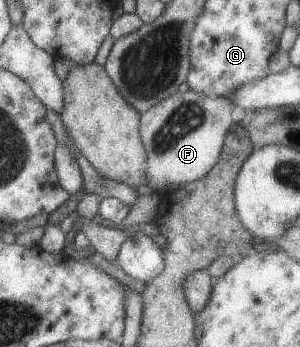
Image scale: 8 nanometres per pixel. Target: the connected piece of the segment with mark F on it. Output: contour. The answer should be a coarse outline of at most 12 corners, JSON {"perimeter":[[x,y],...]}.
{"perimeter":[[194,91],[139,114],[153,189],[220,160],[233,102]]}

